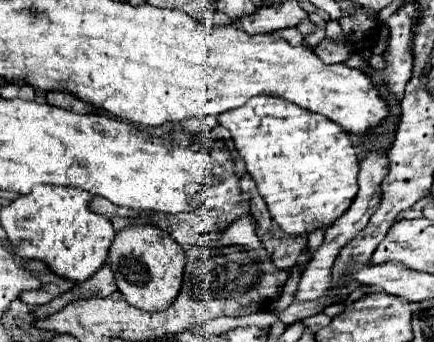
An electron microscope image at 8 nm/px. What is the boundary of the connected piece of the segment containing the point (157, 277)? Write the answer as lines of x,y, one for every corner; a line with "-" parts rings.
133,225
115,235
115,241
109,249
109,259
117,287
123,293
125,301
143,311
163,311
179,295
183,281
185,255
175,239
153,225

